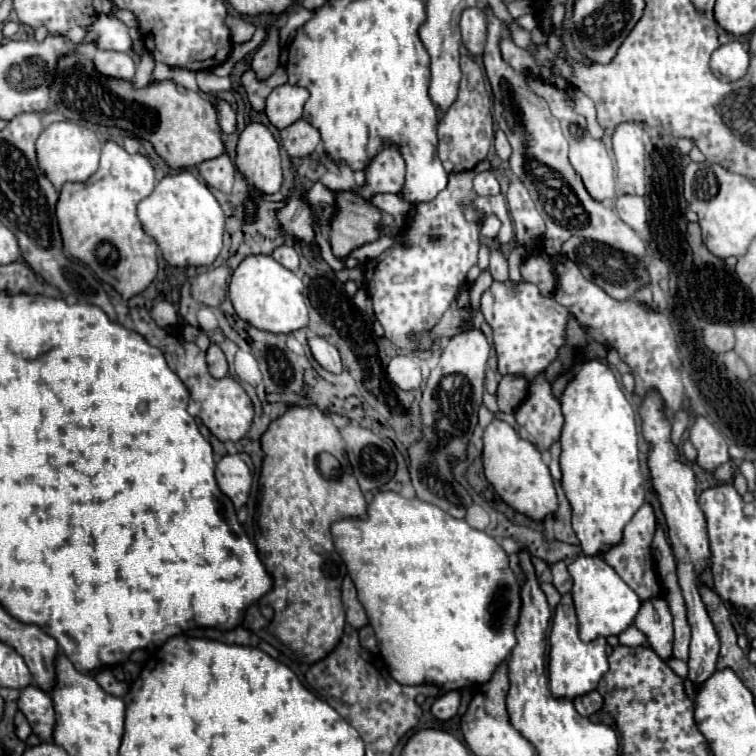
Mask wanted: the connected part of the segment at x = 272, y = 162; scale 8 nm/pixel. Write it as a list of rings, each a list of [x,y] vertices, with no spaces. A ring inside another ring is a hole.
[[[249,122],[239,134],[237,168],[255,192],[273,194],[281,188],[281,152],[269,126]]]

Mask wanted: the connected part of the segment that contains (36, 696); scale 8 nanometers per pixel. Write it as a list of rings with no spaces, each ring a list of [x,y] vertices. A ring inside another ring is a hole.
[[[27,686],[21,690],[17,706],[29,720],[33,734],[37,734],[45,742],[51,742],[53,726],[55,726],[55,712],[53,712],[51,696],[39,686]]]

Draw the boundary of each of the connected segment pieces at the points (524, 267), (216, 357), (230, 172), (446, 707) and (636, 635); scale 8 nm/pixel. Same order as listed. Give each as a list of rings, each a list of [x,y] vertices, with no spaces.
[[[539,254],[527,256],[521,264],[521,276],[525,282],[531,282],[539,288],[539,292],[543,296],[549,296],[555,288],[555,274],[553,274],[553,266],[549,262],[545,262]]]
[[[215,344],[209,346],[207,364],[209,364],[209,372],[213,378],[225,378],[227,376],[227,360],[225,360],[225,354],[221,352],[219,346],[215,346]]]
[[[223,154],[215,160],[201,162],[201,176],[211,188],[217,188],[221,192],[231,192],[235,182],[235,164],[227,154]]]
[[[451,690],[451,692],[441,694],[441,696],[433,702],[433,706],[431,706],[433,716],[439,718],[439,720],[449,720],[449,718],[453,718],[453,716],[457,714],[459,700],[461,700],[461,696],[459,696],[457,690]]]
[[[629,626],[625,632],[619,634],[619,644],[623,644],[623,646],[641,646],[641,644],[645,644],[645,636],[635,626]]]

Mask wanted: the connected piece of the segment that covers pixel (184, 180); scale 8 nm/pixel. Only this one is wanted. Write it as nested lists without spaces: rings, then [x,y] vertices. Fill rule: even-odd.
[[[189,170],[167,174],[155,190],[141,200],[137,216],[143,230],[155,238],[163,258],[173,266],[205,266],[213,264],[221,252],[225,214],[211,190]]]

